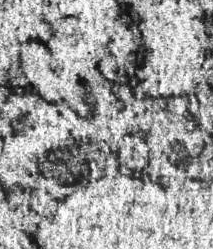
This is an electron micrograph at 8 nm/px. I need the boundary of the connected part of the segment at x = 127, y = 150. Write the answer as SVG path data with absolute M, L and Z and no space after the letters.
M128 135L128 137L124 137L124 141L118 149L118 157L120 157L120 163L130 173L138 173L138 171L146 169L146 165L148 165L148 145L142 137Z

